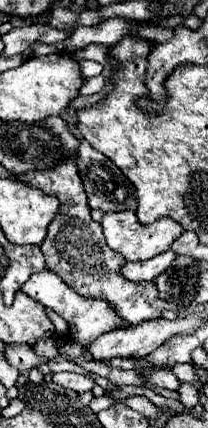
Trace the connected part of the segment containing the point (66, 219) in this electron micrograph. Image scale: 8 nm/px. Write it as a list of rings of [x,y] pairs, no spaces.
[[[67,159],[61,165],[47,169],[47,171],[29,171],[25,175],[19,175],[19,179],[61,201],[59,211],[53,217],[51,225],[47,227],[47,235],[39,247],[43,249],[43,255],[45,255],[45,267],[55,271],[79,295],[103,297],[103,301],[107,301],[109,305],[115,305],[115,313],[119,313],[119,317],[123,317],[123,323],[127,327],[139,325],[143,321],[151,321],[153,317],[161,317],[163,311],[181,313],[187,309],[173,301],[163,301],[159,297],[159,289],[155,289],[153,281],[133,283],[133,281],[127,281],[119,273],[119,267],[123,267],[125,259],[107,247],[101,225],[91,219],[91,215],[89,215],[91,209],[87,205],[87,195],[85,195],[83,183],[79,179],[75,159]]]

